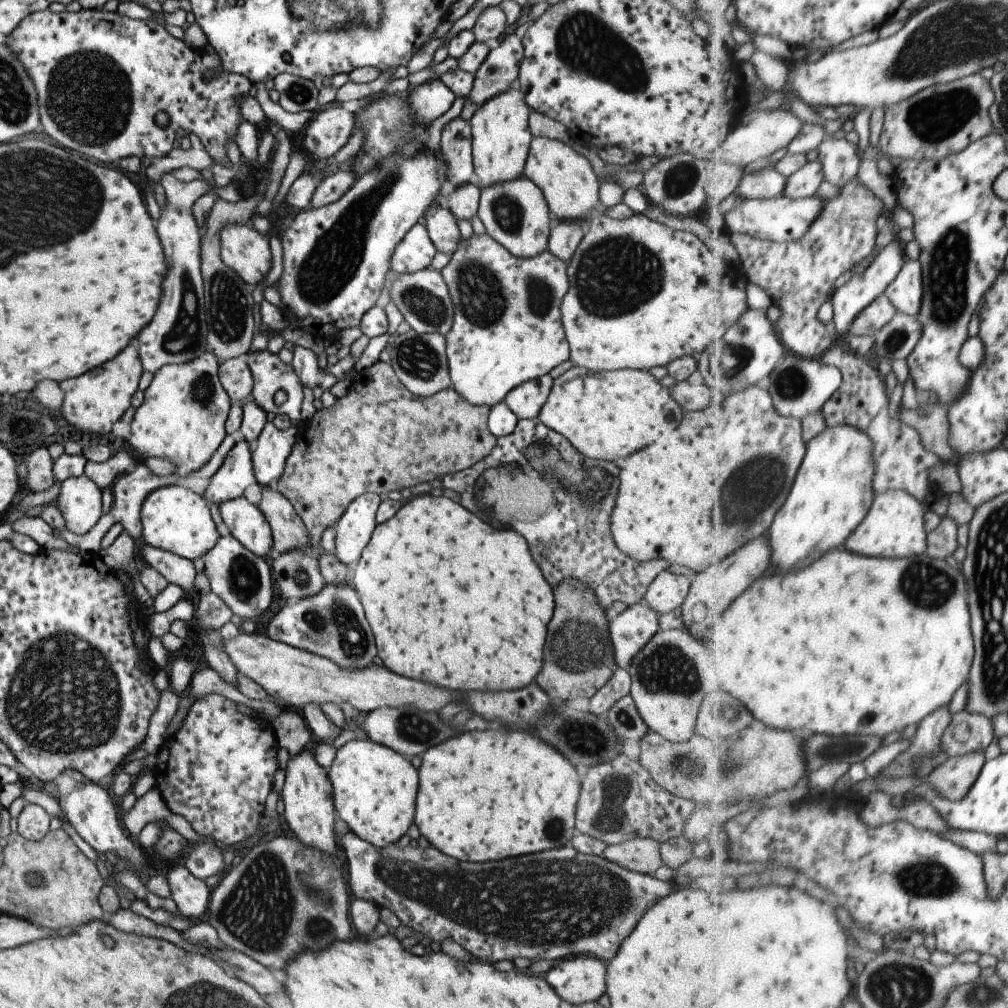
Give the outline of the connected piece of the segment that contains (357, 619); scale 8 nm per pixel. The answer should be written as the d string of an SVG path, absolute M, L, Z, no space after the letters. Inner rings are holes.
M351 582L324 584L319 592L287 602L267 626L267 637L320 657L330 658L342 669L365 669L375 655L371 629Z

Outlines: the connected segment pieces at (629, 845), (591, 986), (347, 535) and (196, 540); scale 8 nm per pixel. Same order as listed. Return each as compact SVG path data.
M634 838L607 845L601 856L628 871L644 875L652 875L662 865L660 843L652 838Z
M575 956L559 960L545 976L545 982L569 1004L597 1000L605 992L605 962L595 957Z
M361 493L354 498L334 524L334 556L340 563L357 562L376 525L377 493Z
M167 485L150 492L143 501L140 508L140 525L142 526L143 540L155 548L172 552L177 556L192 561L197 556L203 556L212 546L215 546L220 537L211 516L209 507L201 495L192 492L190 489L177 485Z

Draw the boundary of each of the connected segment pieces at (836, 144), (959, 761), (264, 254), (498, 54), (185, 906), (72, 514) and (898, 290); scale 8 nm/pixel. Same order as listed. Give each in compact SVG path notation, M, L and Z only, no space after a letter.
M843 135L827 137L820 147L819 160L824 168L825 179L839 188L857 177L861 152L856 144Z
M973 751L963 756L949 757L931 774L931 782L942 797L952 801L965 798L985 766L985 751Z
M250 224L229 225L220 231L220 257L225 266L231 268L243 282L253 288L259 284L271 268L271 253L269 253L268 237L259 234Z
M514 33L502 37L497 48L489 49L485 60L475 71L471 90L465 100L471 100L479 106L482 102L489 100L496 94L502 93L518 77L518 68L522 58L523 47L520 39Z
M172 861L176 865L170 865L166 873L166 881L170 890L170 898L176 906L177 915L190 920L197 920L201 914L205 914L209 892L211 889L193 876L184 864Z
M85 475L66 478L60 482L56 496L57 509L67 530L85 534L101 516L101 489Z
M919 259L907 260L901 274L886 290L886 295L894 303L898 312L912 317L919 316L925 296L922 268L922 262Z

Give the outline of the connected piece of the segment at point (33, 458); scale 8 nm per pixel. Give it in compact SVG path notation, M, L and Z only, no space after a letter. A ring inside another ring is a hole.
M37 447L30 453L26 462L26 483L31 491L47 490L54 483L52 475L53 460L47 453L47 447Z

